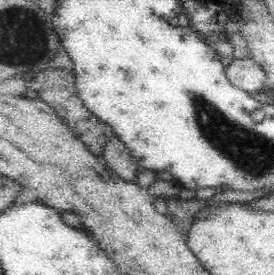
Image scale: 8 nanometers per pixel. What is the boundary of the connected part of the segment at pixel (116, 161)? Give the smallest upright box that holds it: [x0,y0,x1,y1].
[103,135,142,182]

